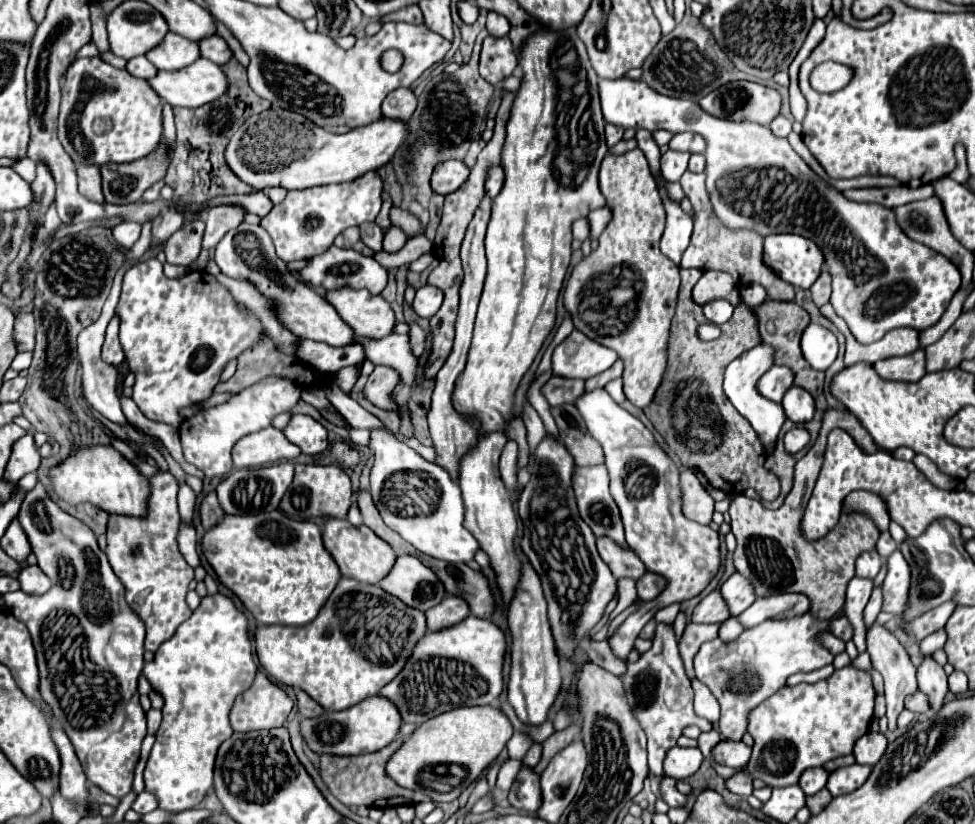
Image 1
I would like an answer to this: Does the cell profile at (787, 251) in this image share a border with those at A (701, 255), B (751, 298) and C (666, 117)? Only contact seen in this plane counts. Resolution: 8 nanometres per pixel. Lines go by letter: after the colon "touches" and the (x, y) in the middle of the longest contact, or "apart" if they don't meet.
A: touches (772, 269)
B: apart
C: touches (804, 237)

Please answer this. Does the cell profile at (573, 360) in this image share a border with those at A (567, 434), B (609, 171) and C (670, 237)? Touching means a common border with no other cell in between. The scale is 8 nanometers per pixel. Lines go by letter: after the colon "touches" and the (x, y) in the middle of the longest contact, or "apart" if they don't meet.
A: apart
B: touches (597, 341)
C: apart

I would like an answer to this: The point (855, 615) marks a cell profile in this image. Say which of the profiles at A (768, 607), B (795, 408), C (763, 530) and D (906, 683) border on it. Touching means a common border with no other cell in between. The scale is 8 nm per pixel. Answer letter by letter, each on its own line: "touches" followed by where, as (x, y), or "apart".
A: apart
B: apart
C: touches (845, 594)
D: touches (865, 640)

